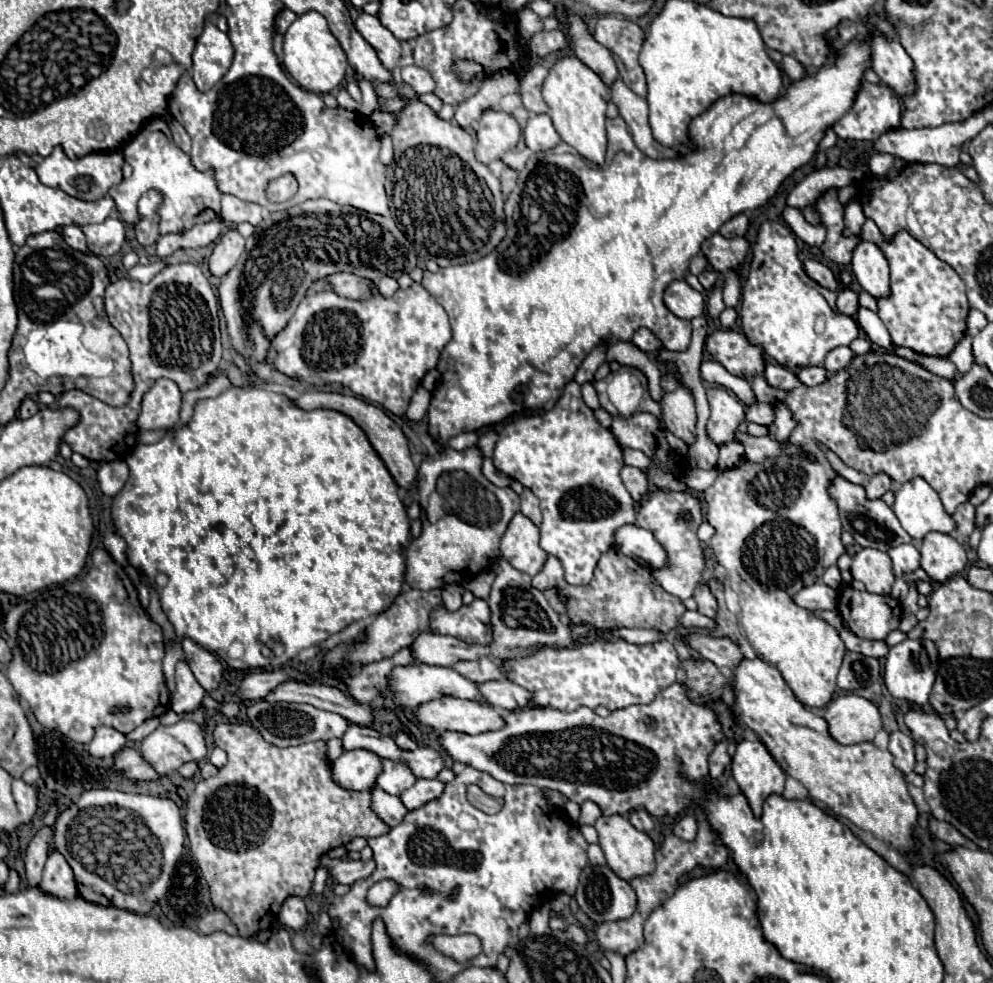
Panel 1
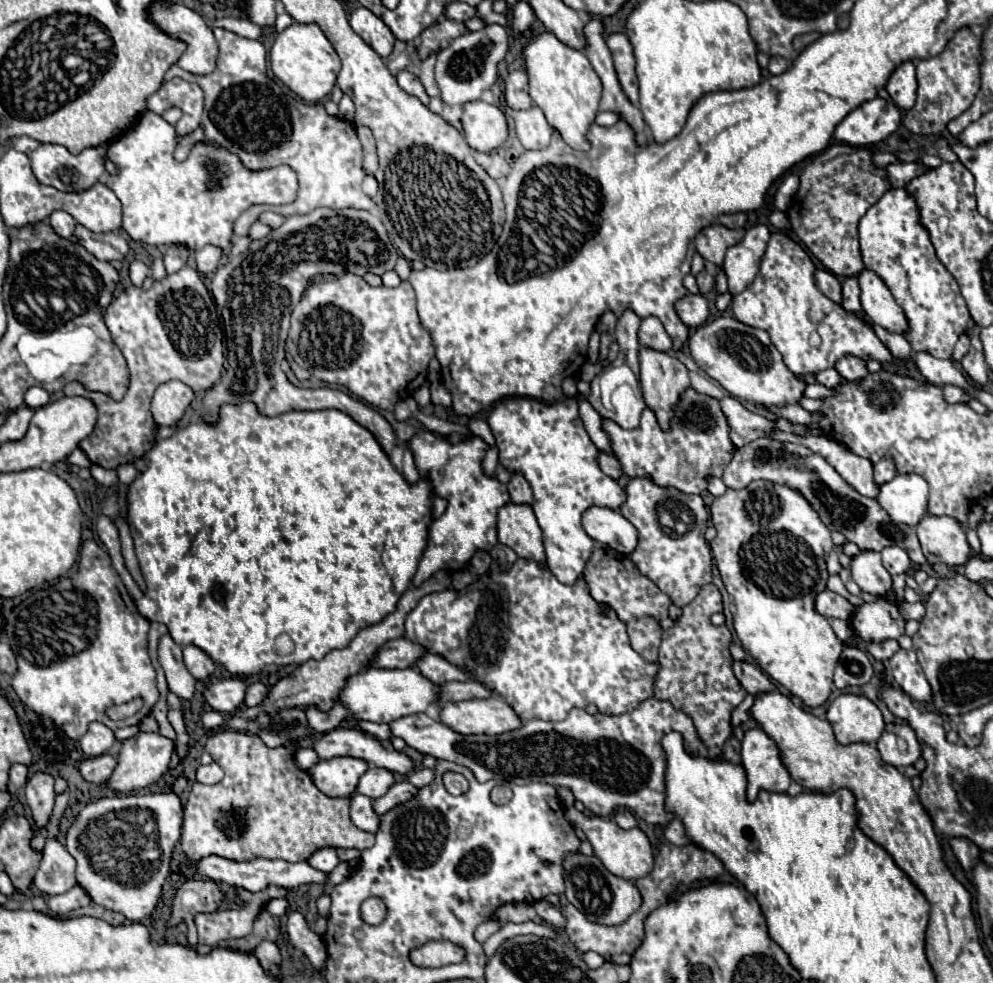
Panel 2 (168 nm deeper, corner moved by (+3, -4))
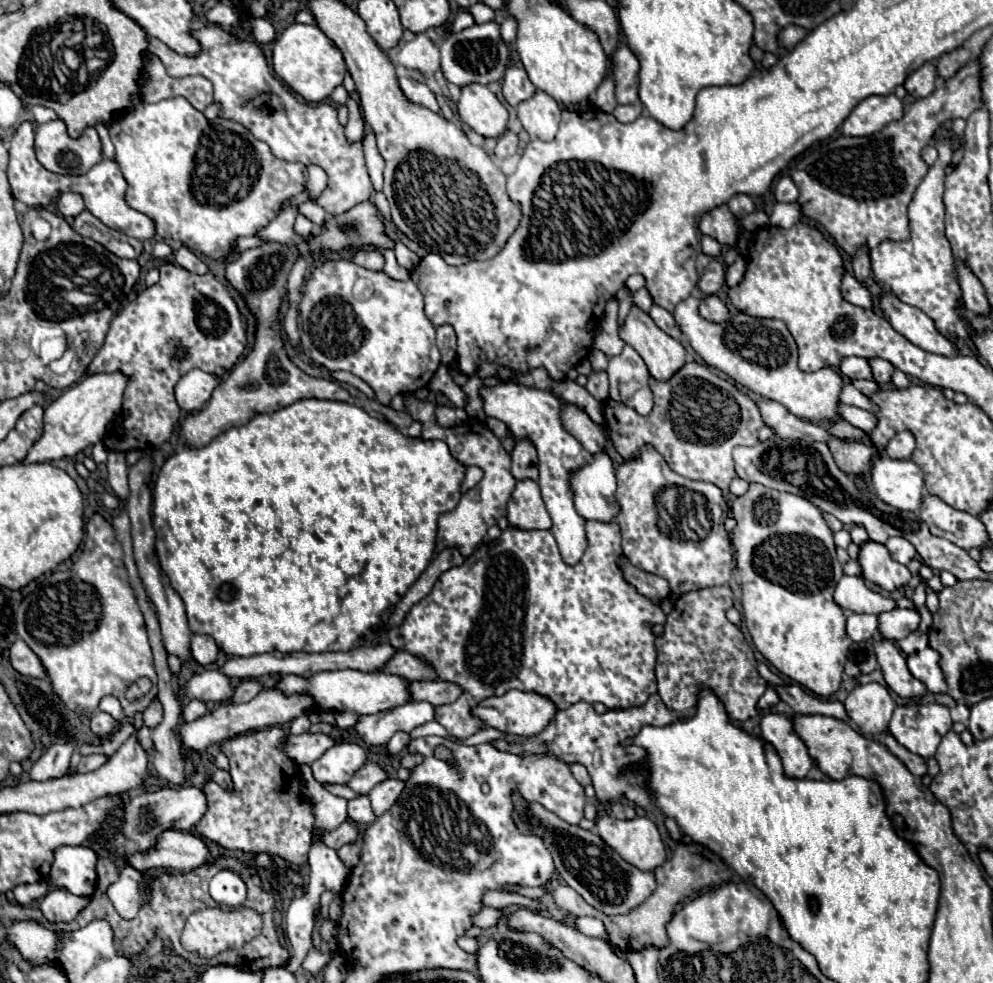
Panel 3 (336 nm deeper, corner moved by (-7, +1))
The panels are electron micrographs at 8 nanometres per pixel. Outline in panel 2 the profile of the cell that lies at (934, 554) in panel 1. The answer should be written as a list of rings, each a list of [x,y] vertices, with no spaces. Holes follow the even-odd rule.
[[[926,514],[916,530],[922,552],[930,564],[958,568],[968,562],[970,546],[966,542],[966,532],[954,518],[934,518],[932,514]]]

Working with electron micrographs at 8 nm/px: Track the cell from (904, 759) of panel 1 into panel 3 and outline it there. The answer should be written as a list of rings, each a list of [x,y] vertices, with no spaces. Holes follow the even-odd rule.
[[[908,703],[894,709],[888,731],[908,751],[934,757],[940,739],[952,729],[950,709],[938,703]]]

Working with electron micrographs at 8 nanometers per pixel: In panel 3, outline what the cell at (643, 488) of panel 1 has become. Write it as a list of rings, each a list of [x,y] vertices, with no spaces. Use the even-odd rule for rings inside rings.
[[[564,403],[560,421],[562,421],[562,427],[568,433],[572,433],[588,453],[596,453],[600,445],[608,445],[608,437],[600,433],[600,427],[588,417],[588,413],[582,407],[574,403]]]

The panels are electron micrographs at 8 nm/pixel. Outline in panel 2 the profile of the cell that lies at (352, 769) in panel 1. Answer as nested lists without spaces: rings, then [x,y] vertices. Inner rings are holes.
[[[330,758],[310,768],[310,776],[318,788],[330,796],[352,796],[360,776],[368,770],[368,762],[360,758]]]

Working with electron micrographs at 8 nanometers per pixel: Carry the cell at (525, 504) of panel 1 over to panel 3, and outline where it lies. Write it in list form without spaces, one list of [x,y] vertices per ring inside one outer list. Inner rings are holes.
[[[530,439],[516,441],[512,449],[512,475],[520,479],[538,479],[538,455]]]

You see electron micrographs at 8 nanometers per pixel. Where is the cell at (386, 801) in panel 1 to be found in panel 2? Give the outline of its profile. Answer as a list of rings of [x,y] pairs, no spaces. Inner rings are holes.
[[[352,794],[352,806],[350,806],[350,816],[352,822],[366,830],[366,832],[376,832],[380,828],[382,816],[374,812],[372,798],[366,798],[364,794]]]

